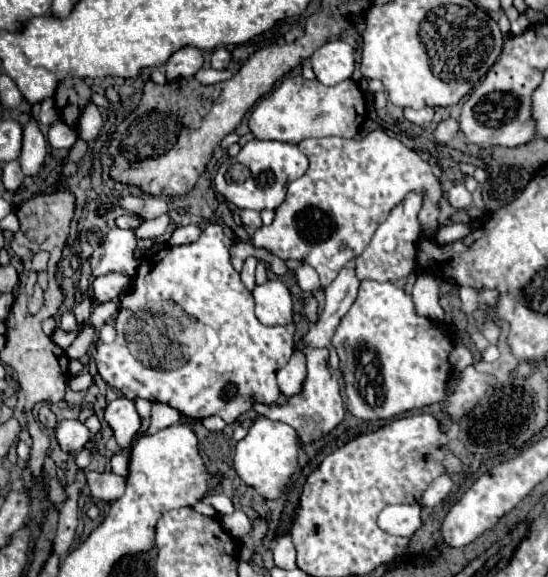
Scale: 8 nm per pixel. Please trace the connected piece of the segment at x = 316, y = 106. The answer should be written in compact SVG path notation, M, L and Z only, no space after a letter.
M288 77L284 79L270 95L266 95L250 113L250 131L256 135L260 141L282 141L282 143L292 143L298 145L300 141L308 137L354 137L366 117L366 103L362 97L362 91L356 81L346 79L334 87L322 85L318 79L308 81L304 77Z

